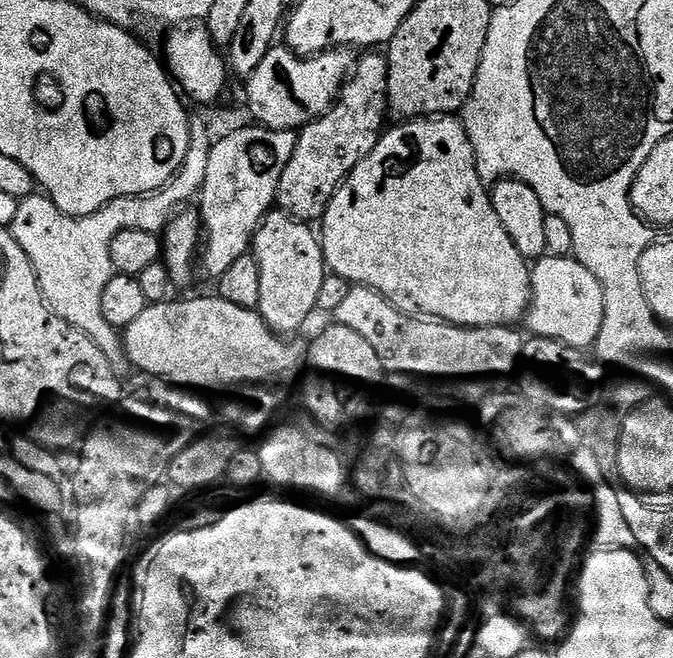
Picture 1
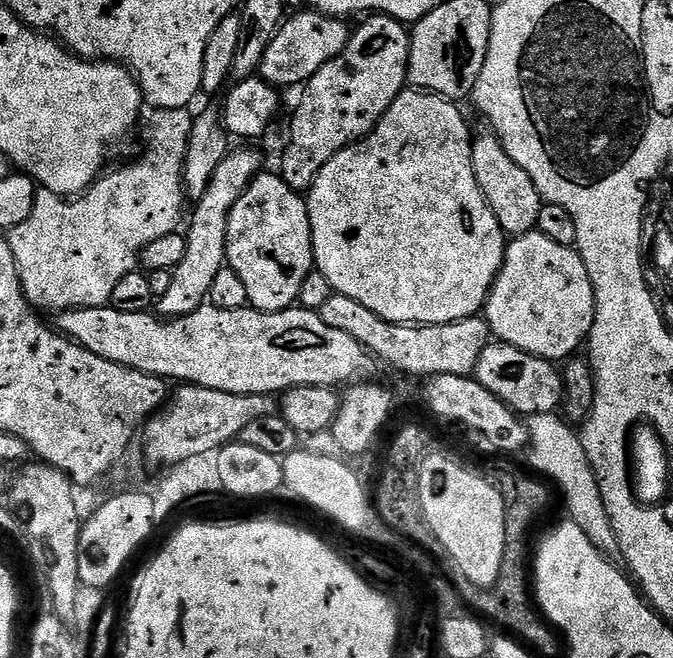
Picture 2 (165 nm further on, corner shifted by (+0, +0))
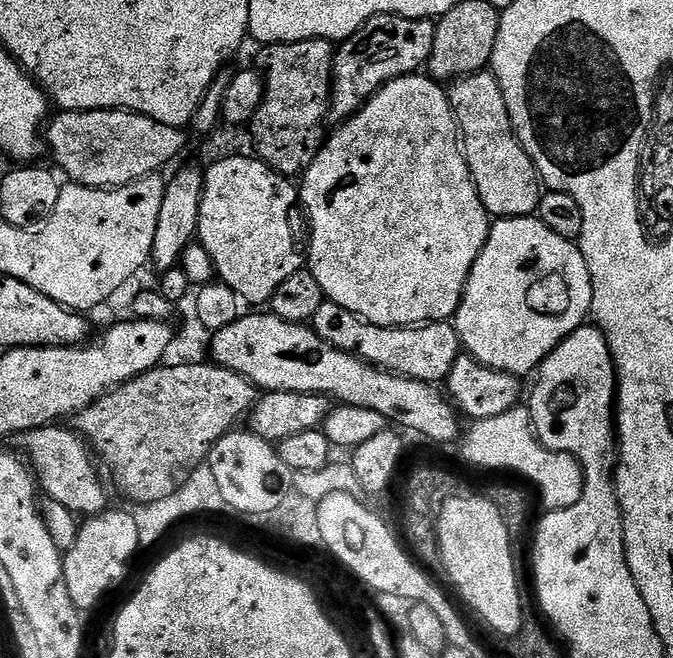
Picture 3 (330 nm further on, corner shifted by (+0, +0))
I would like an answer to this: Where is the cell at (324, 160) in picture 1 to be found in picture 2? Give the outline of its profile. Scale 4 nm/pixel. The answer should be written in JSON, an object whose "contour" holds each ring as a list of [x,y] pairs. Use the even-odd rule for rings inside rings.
{"contour":[[[372,14],[360,29],[348,37],[348,45],[330,62],[326,62],[303,85],[300,105],[292,116],[288,145],[279,171],[291,188],[307,190],[314,178],[344,148],[369,136],[378,126],[382,114],[390,110],[394,98],[408,84],[410,58],[409,29],[387,14]]]}

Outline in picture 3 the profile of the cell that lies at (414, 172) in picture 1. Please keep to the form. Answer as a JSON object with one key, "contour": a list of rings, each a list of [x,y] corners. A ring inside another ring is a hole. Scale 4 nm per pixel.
{"contour":[[[428,74],[399,76],[389,84],[382,85],[352,119],[343,121],[337,127],[340,129],[325,139],[324,147],[302,174],[298,184],[299,203],[308,207],[308,220],[312,223],[312,245],[309,246],[308,252],[306,248],[307,271],[312,272],[314,278],[318,278],[318,286],[322,286],[325,297],[331,303],[350,310],[353,317],[377,328],[406,328],[451,321],[458,310],[460,299],[464,297],[464,287],[482,250],[484,239],[488,237],[489,225],[480,221],[484,204],[480,201],[480,195],[476,193],[468,163],[464,161],[462,144],[458,139],[456,116],[452,112],[448,92],[439,87],[443,88]]]}

